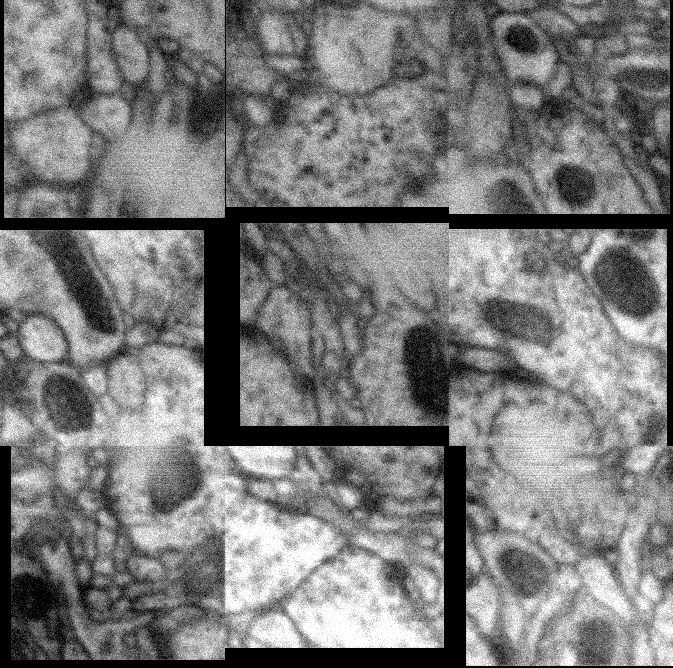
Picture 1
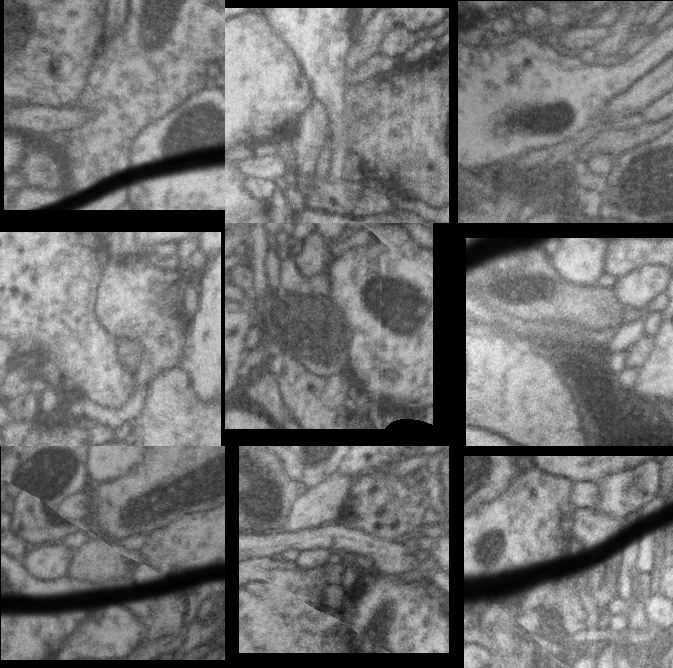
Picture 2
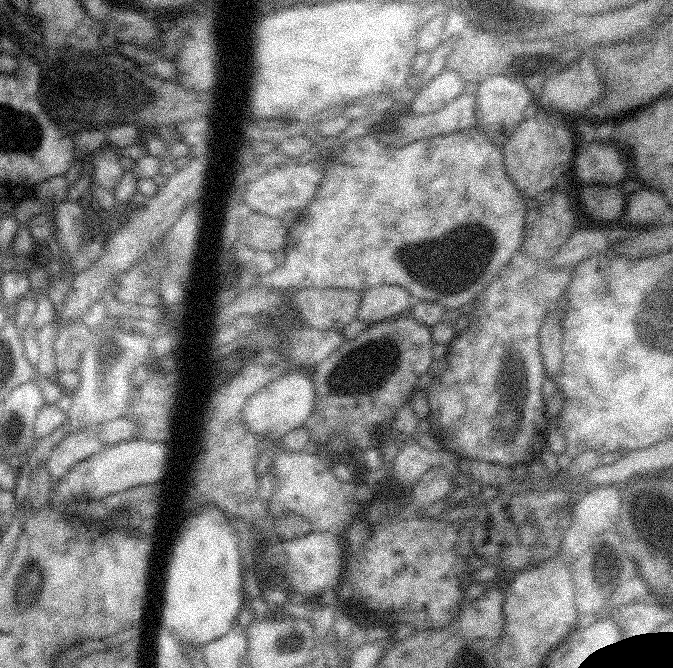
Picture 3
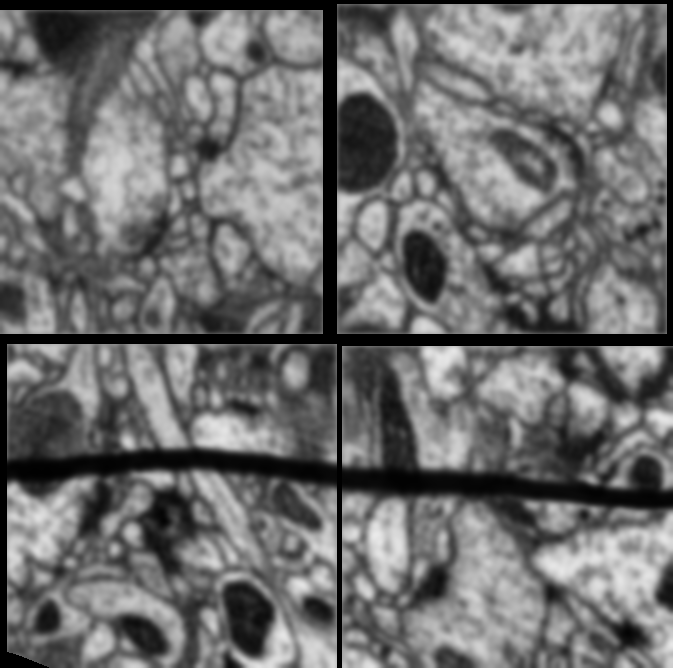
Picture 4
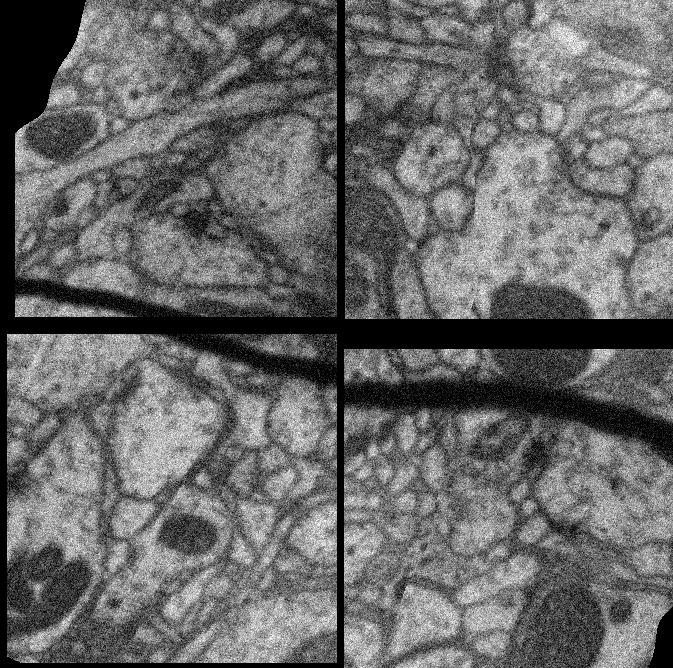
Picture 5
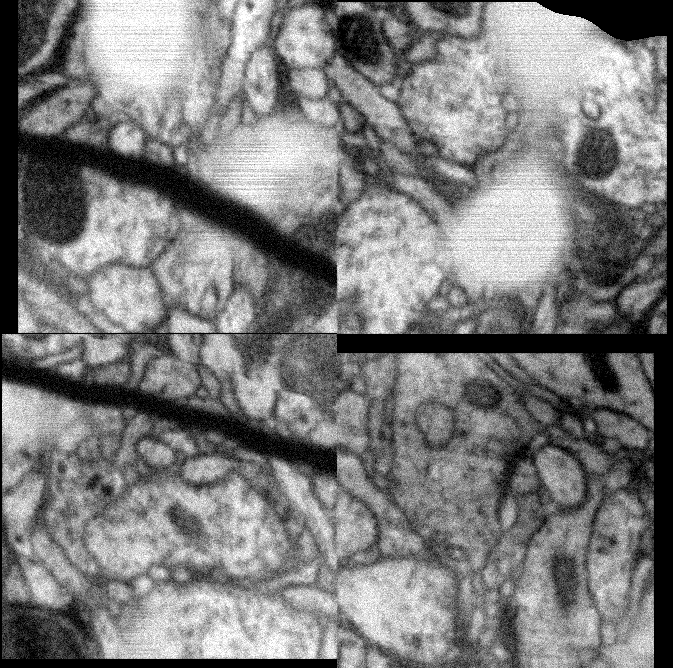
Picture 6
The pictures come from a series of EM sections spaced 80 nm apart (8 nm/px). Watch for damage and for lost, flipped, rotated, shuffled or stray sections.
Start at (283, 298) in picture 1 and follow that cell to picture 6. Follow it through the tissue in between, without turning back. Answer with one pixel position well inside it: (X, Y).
(126, 140)

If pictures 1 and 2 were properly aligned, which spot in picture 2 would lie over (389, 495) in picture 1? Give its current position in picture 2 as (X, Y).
(368, 134)

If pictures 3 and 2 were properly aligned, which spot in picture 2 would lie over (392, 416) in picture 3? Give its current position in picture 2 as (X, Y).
(26, 435)

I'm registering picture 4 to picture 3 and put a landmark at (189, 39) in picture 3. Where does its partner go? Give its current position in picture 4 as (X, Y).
(26, 351)

